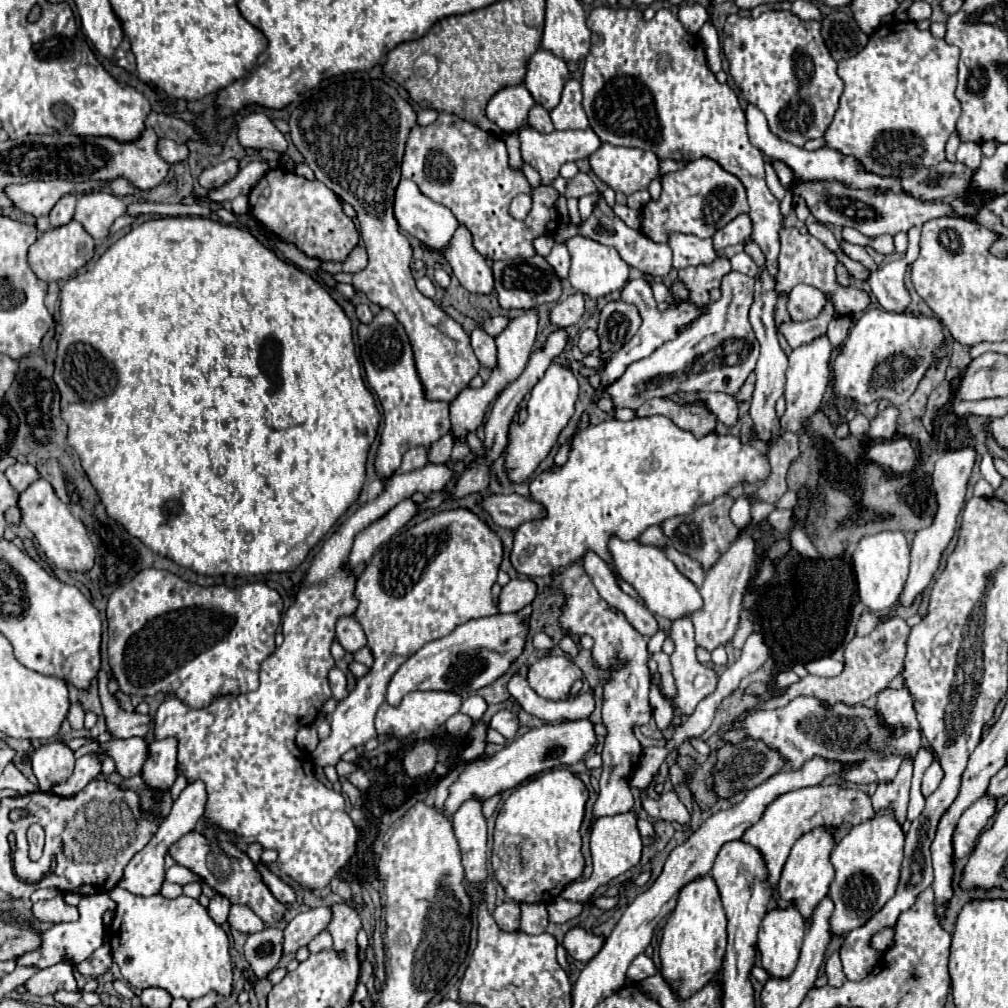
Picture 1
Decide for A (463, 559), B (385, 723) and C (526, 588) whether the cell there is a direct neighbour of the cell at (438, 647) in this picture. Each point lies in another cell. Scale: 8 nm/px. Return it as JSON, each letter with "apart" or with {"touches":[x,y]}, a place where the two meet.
{"A":{"touches":[429,642]},"B":{"touches":[423,690]},"C":{"touches":[515,612]}}

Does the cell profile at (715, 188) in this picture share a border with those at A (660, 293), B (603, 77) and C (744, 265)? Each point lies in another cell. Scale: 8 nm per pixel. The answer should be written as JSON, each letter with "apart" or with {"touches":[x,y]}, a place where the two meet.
{"A":"apart","B":{"touches":[728,172]},"C":"apart"}

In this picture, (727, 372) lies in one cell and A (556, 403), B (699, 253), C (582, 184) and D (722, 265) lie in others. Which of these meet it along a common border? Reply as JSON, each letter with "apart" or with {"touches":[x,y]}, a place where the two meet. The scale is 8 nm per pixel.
{"A":"apart","B":"apart","C":"apart","D":{"touches":[723,276]}}

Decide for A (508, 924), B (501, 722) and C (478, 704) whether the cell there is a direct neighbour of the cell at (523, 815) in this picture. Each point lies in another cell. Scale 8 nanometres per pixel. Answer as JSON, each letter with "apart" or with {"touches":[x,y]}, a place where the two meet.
{"A":{"touches":[513,900]},"B":"apart","C":"apart"}

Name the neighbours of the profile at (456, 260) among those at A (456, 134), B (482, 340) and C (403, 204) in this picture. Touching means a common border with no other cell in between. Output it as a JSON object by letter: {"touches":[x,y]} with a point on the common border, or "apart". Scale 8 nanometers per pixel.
{"A":{"touches":[473,243]},"B":"apart","C":{"touches":[450,239]}}

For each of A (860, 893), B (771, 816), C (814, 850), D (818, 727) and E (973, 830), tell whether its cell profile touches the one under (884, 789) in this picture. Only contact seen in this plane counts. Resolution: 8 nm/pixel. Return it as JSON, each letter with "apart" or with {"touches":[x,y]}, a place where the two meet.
{"A":{"touches":[893,813]},"B":{"touches":[871,804]},"C":"apart","D":{"touches":[898,769]},"E":"apart"}

